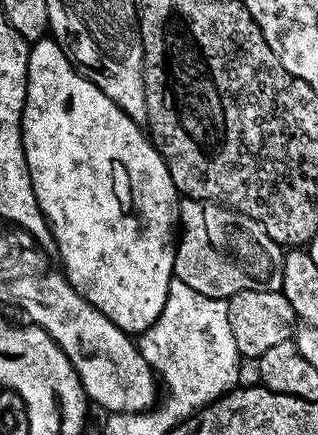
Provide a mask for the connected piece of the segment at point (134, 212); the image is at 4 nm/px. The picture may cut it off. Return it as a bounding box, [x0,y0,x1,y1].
[22,40,180,336]

